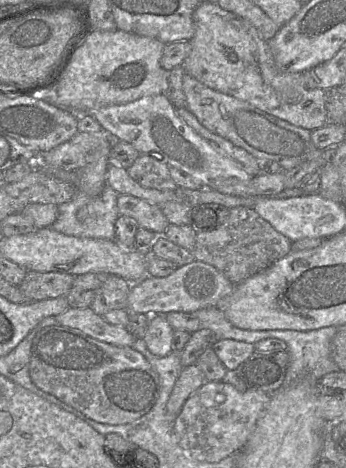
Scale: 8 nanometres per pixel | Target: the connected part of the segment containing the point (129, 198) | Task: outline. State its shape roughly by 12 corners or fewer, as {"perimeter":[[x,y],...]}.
{"perimeter":[[119,194],[119,215],[164,235],[170,225],[162,208]]}

